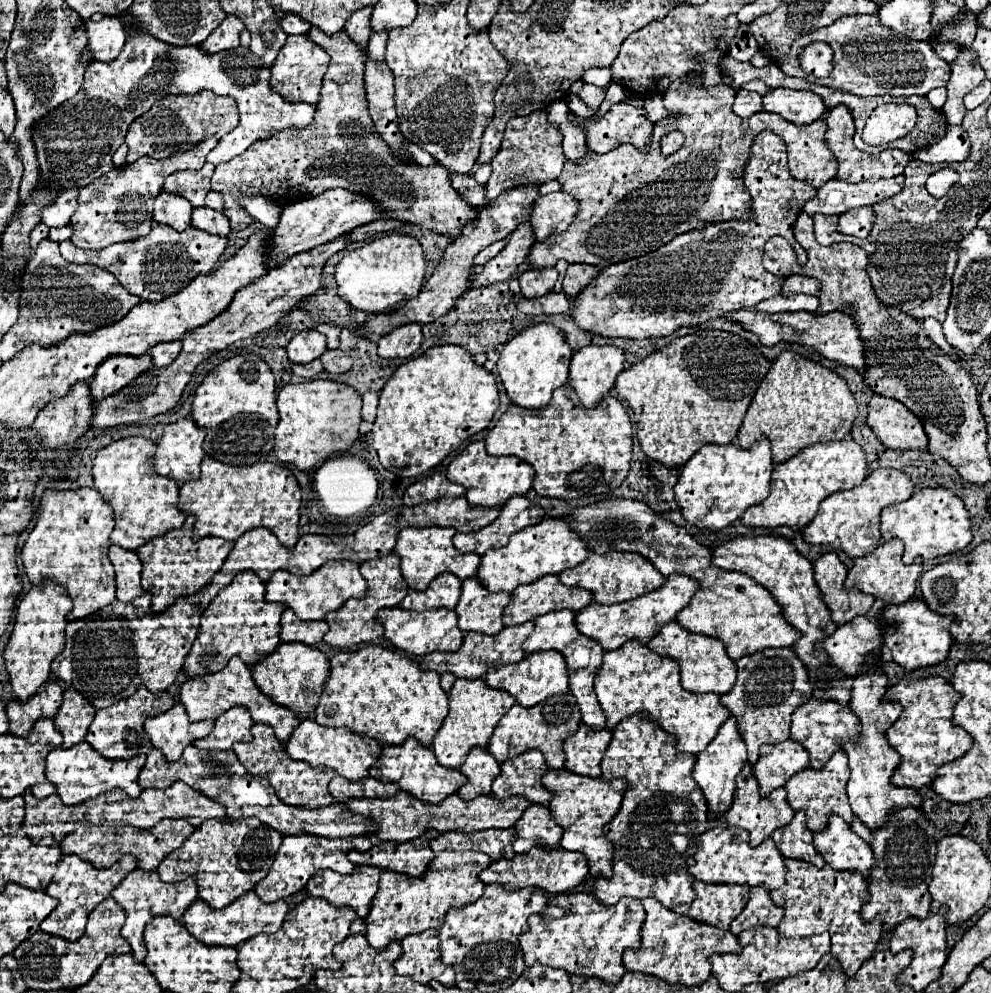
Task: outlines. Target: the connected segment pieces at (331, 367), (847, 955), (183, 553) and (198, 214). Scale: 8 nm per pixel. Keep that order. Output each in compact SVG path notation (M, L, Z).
M326 349L322 353L320 361L322 361L322 365L324 365L324 369L328 373L346 373L352 367L352 359L344 351L340 351L340 349L334 349L334 351Z
M786 859L786 867L784 887L770 891L772 901L784 909L778 933L796 939L828 931L832 955L840 961L844 973L854 977L860 965L874 953L882 933L882 915L876 915L872 921L864 921L860 915L862 905L868 901L866 879L858 871L834 871L832 867L816 869L812 863L802 863L798 859Z
M188 515L180 529L172 529L166 535L154 537L136 551L142 561L142 587L152 595L152 611L156 613L170 607L178 597L192 595L200 591L200 587L210 583L212 575L222 567L224 559L234 547L232 541L214 539L214 537L194 541L192 525L194 525L194 515Z
M208 207L194 209L192 227L202 229L202 231L212 233L212 235L222 235L222 237L228 237L228 233L230 233L230 223L228 223L226 215L220 211L208 209Z

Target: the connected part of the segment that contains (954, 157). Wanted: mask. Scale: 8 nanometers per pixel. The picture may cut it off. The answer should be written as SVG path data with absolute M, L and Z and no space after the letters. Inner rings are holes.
M960 125L948 127L948 133L942 141L916 151L916 159L924 163L944 163L944 161L964 161L970 153L970 141L968 135Z

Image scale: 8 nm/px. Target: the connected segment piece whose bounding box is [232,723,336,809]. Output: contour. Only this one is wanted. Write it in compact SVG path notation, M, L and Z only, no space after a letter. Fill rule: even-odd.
M254 723L252 725L252 741L250 743L234 743L232 749L250 775L266 777L270 781L270 785L274 787L274 791L282 799L282 803L316 809L316 807L332 805L336 801L328 791L328 783L334 777L334 771L322 769L322 767L310 767L308 763L290 759L286 755L286 751L282 749L280 741L274 737L274 731L270 725Z

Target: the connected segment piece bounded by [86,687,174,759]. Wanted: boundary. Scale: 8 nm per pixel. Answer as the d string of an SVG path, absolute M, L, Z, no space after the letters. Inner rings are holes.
M140 687L132 697L122 699L108 709L96 711L96 717L90 723L86 741L106 759L130 759L130 757L136 757L140 753L148 755L150 749L152 749L152 743L150 743L150 737L144 731L144 723L146 723L148 717L168 711L172 705L174 705L174 699L168 691L152 693L146 687Z

